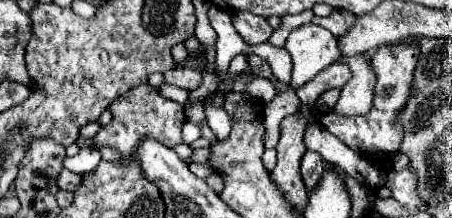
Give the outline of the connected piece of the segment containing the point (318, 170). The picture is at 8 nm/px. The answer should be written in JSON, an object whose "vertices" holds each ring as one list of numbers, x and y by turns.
{"vertices":[[306,150,306,154,302,156,302,164,300,164,300,172,302,172,302,180,306,184,306,190,314,190,318,186,318,180,324,176,324,160,318,152]]}

